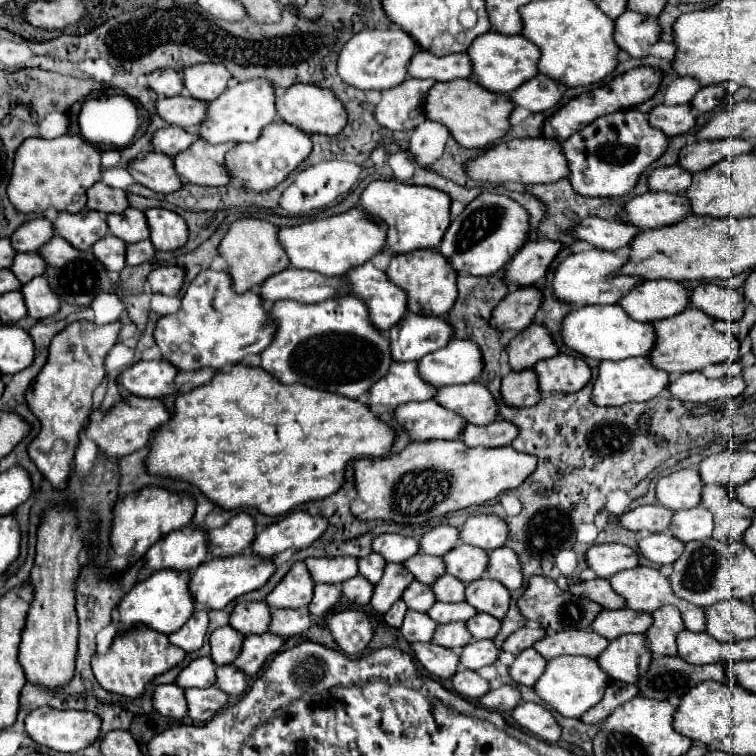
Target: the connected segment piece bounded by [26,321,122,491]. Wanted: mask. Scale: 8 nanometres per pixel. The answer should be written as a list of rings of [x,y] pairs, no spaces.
[[[92,321],[70,323],[52,339],[48,361],[26,391],[28,407],[42,423],[38,437],[28,445],[28,453],[56,491],[62,491],[68,485],[70,463],[78,447],[78,435],[94,409],[92,393],[106,377],[104,359],[118,343],[120,327],[122,323],[118,321],[108,325],[96,325]]]

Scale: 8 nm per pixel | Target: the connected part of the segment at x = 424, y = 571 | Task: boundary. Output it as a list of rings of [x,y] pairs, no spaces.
[[[418,553],[410,559],[406,559],[402,563],[416,581],[424,583],[424,585],[432,585],[440,575],[444,575],[444,565],[440,563],[440,557],[432,557],[432,555],[424,555],[424,553]]]

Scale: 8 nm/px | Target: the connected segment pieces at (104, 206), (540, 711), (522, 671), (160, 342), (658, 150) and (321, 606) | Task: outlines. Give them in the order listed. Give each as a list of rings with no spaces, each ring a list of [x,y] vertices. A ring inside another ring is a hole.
[[[96,183],[88,189],[88,209],[102,213],[124,213],[130,203],[122,189],[112,189],[106,183]]]
[[[520,703],[512,711],[512,719],[520,727],[524,727],[530,733],[534,733],[536,737],[540,737],[542,741],[556,743],[560,739],[560,725],[556,723],[554,715],[548,709],[544,709],[542,705],[536,705],[536,703]]]
[[[526,649],[520,655],[516,655],[508,673],[514,679],[514,683],[532,687],[536,683],[538,675],[544,673],[544,667],[546,667],[546,659],[542,655],[536,655],[536,651]]]
[[[206,269],[190,283],[182,297],[182,309],[158,319],[154,339],[166,361],[176,365],[180,371],[198,371],[202,367],[222,369],[226,363],[236,365],[246,355],[262,353],[268,343],[272,343],[274,333],[276,323],[264,307],[260,293],[250,289],[238,295],[228,271]]]
[[[626,109],[596,119],[564,141],[562,147],[570,165],[568,179],[576,193],[586,197],[622,197],[636,187],[644,169],[664,155],[668,137],[648,123],[648,115],[638,109]]]
[[[318,583],[314,587],[314,599],[310,601],[308,611],[310,611],[310,615],[320,617],[324,611],[330,611],[336,605],[338,599],[340,599],[340,585],[322,585],[322,583]]]

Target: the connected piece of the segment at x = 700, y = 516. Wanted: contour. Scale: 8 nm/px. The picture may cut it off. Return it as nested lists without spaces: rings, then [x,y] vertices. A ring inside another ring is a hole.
[[[694,507],[694,509],[686,509],[686,511],[676,511],[672,515],[672,523],[670,523],[670,533],[682,541],[696,541],[696,539],[706,539],[712,535],[714,529],[714,521],[710,511],[704,511],[704,507]]]

